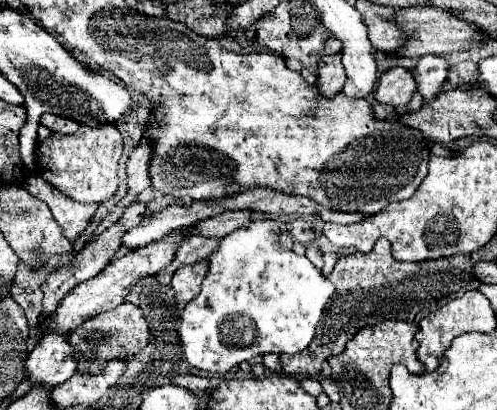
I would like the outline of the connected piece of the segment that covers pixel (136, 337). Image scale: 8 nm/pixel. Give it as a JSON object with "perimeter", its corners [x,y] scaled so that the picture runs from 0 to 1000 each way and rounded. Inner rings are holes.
{"perimeter":[[[252,732],[247,746],[235,746],[227,756],[171,780],[171,790],[163,790],[145,810],[139,829],[147,834],[147,849],[155,854],[155,878],[159,878],[155,902],[159,907],[179,902],[183,912],[195,912],[203,902],[207,883],[223,878],[223,873],[264,878],[296,839],[300,805],[296,805],[296,783],[288,771],[288,759],[278,746]]]}

